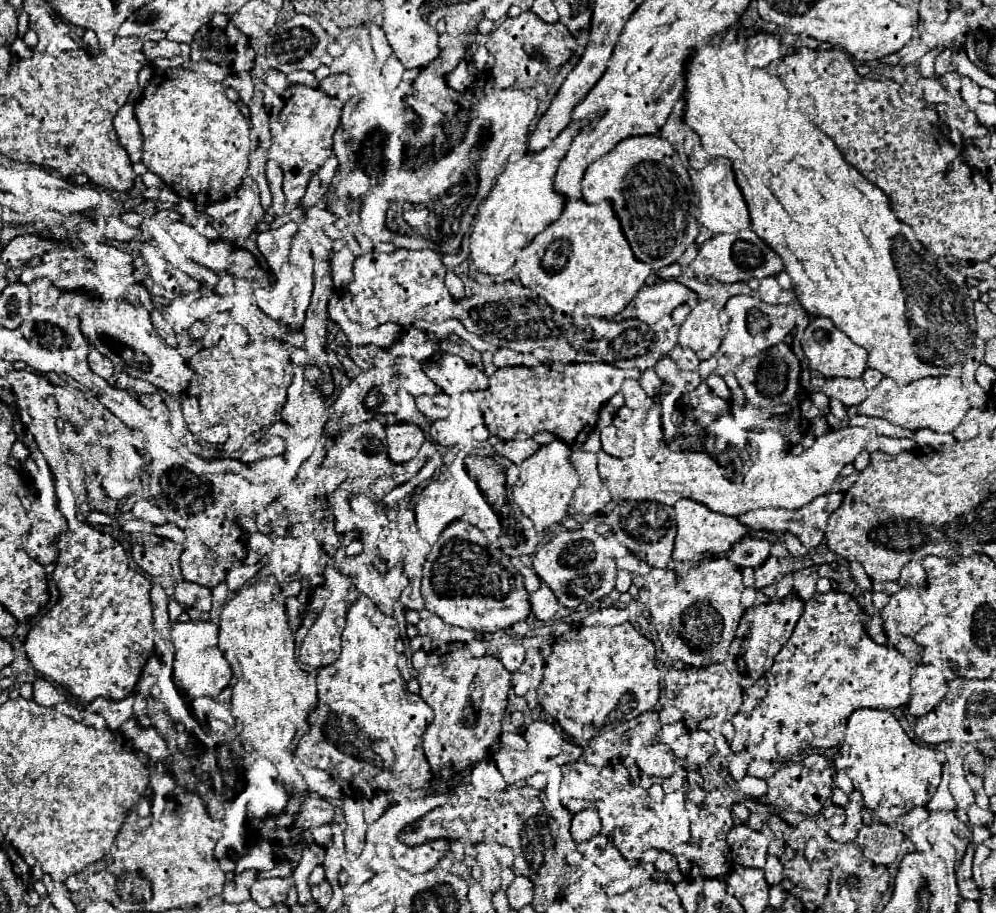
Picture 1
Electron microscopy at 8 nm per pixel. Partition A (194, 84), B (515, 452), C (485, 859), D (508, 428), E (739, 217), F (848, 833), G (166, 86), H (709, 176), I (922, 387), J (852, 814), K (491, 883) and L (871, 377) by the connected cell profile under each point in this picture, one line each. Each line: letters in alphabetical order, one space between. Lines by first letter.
A G
B
C K
D
E H
F J
I
L

